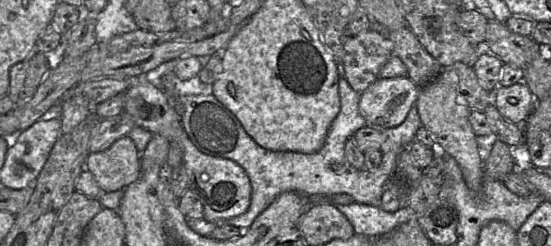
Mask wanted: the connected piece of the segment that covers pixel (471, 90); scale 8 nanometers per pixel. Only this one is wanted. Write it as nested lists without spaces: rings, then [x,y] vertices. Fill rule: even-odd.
[[[456,62],[449,68],[455,71],[459,93],[470,110],[483,112],[487,106],[494,104],[494,92],[481,86],[471,65]]]

